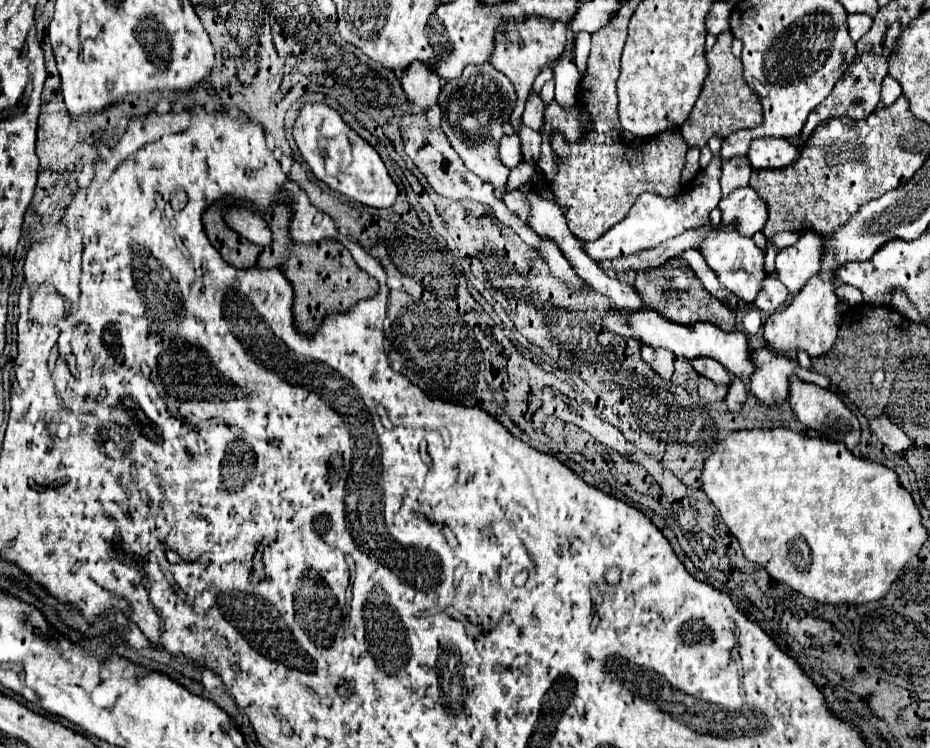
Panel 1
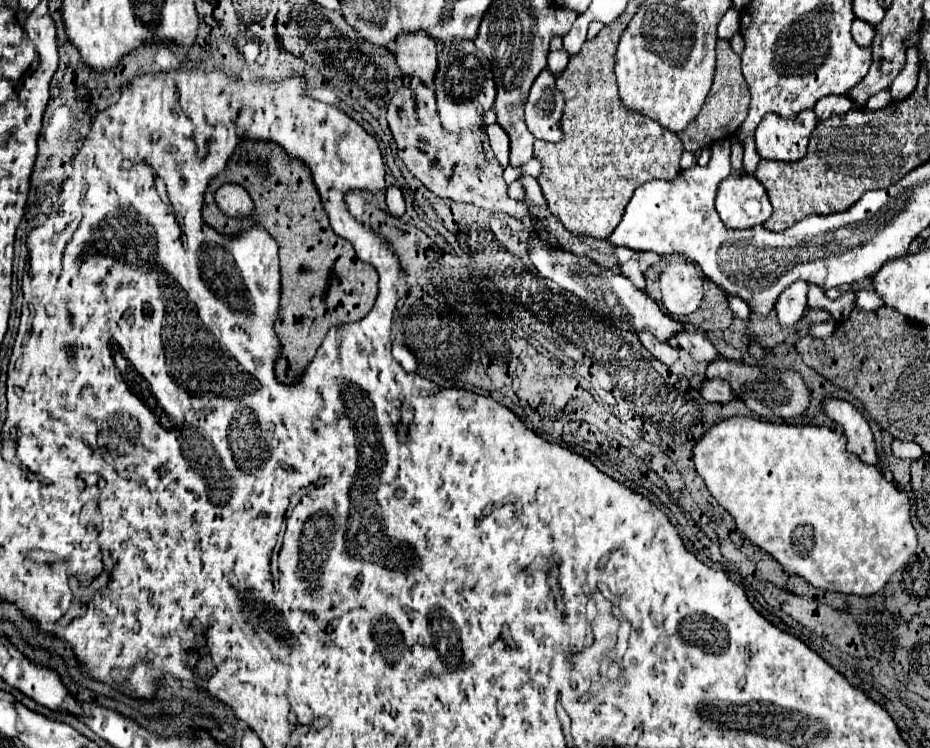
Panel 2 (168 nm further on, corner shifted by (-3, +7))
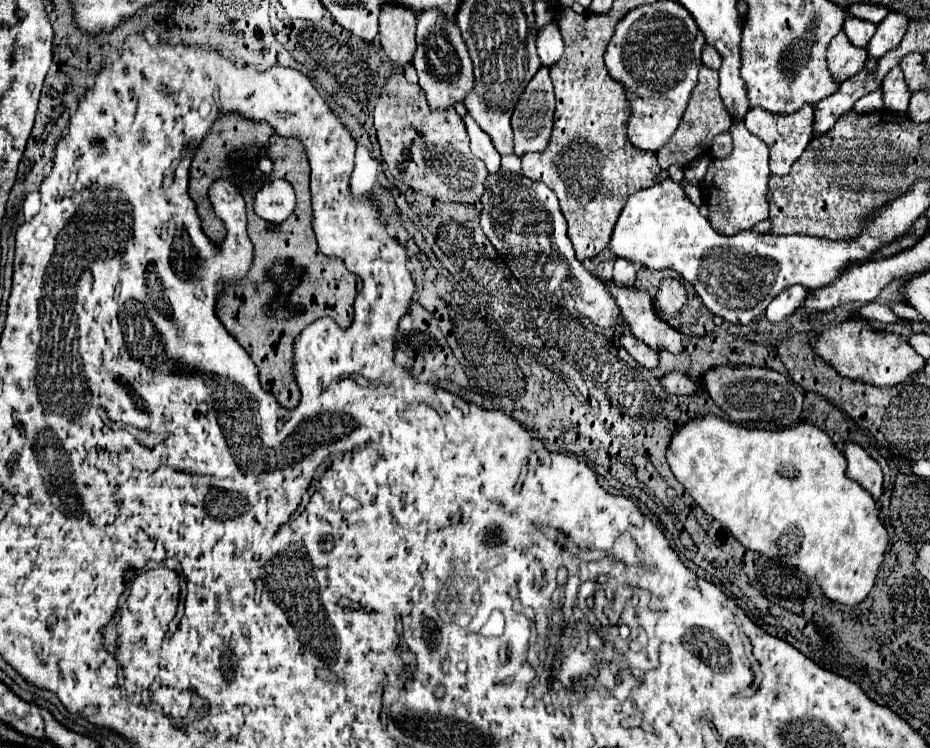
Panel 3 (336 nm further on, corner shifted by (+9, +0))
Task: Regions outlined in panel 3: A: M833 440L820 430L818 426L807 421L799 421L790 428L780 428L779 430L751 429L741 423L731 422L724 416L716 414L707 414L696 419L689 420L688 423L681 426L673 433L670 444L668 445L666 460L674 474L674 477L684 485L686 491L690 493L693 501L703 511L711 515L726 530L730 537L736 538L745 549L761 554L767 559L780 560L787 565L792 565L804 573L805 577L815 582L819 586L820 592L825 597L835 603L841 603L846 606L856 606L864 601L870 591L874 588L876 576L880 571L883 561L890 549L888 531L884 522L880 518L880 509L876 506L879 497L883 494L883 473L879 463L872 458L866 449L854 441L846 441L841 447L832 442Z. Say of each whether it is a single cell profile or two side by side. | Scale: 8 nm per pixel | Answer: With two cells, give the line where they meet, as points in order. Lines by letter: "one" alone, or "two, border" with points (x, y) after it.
A: two, border (841, 446), (841, 451), (846, 461), (845, 473), (877, 500)

